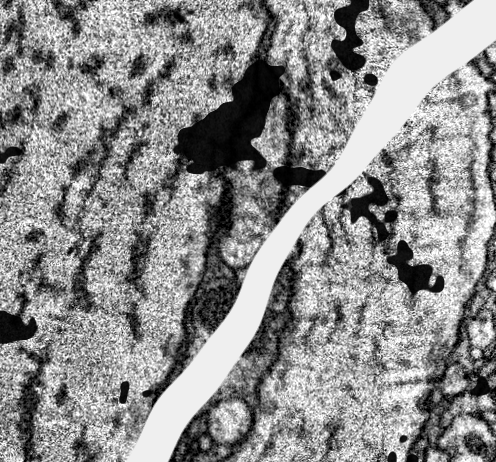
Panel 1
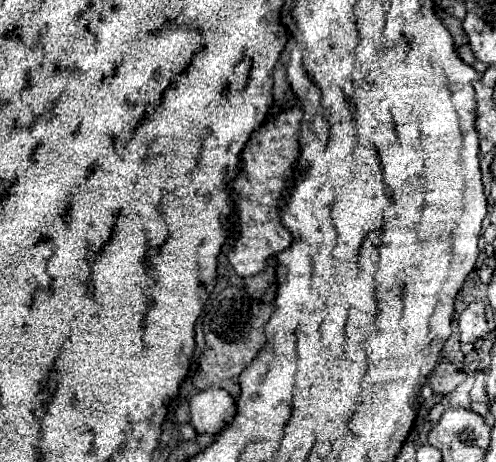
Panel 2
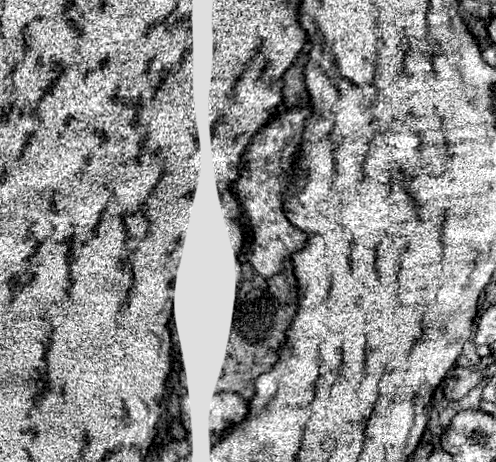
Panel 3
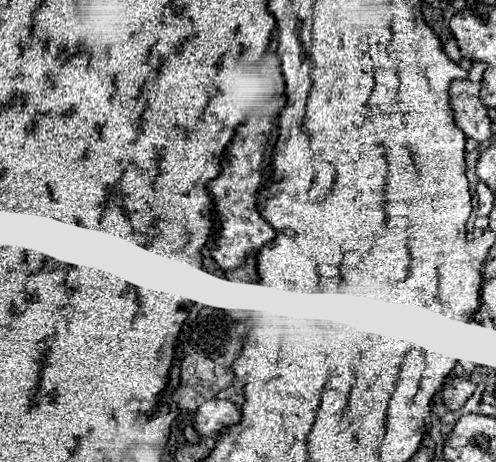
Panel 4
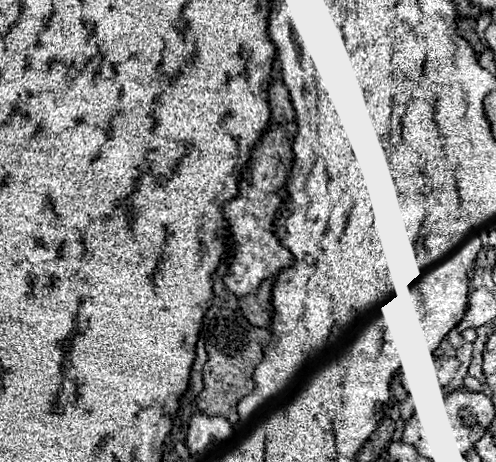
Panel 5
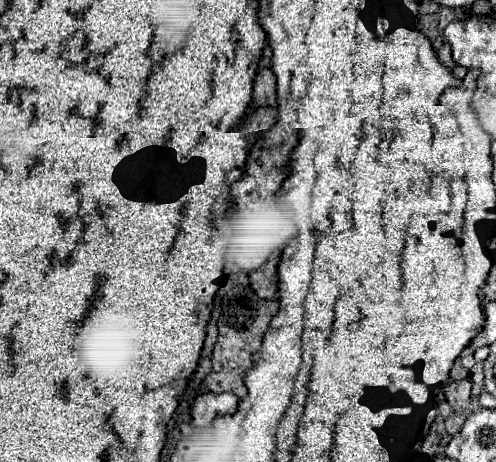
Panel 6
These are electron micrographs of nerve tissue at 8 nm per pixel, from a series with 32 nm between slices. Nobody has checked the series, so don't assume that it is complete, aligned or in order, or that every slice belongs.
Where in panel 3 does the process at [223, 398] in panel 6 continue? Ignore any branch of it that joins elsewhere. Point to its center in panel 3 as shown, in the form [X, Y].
[217, 413]

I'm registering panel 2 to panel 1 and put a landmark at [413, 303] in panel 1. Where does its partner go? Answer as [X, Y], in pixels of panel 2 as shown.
[403, 295]

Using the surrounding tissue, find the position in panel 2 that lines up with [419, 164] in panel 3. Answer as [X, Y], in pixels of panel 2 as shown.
[397, 163]

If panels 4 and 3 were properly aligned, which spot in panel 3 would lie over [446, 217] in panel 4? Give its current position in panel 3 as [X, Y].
[481, 226]

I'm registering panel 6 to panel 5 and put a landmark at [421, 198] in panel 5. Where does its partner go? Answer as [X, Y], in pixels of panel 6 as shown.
[410, 184]

